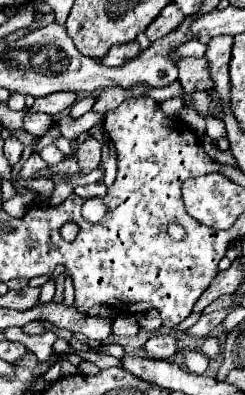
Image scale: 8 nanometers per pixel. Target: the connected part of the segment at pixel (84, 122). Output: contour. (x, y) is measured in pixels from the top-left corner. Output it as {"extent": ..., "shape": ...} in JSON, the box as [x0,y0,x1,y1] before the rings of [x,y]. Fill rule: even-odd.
{"extent":[58,110,104,142],"shape":[[[90,110],[86,116],[80,116],[80,118],[64,116],[64,118],[60,118],[60,120],[58,120],[58,124],[60,124],[62,136],[64,136],[64,138],[68,138],[68,140],[72,142],[72,140],[76,140],[76,138],[78,138],[78,134],[88,132],[92,126],[96,126],[98,122],[102,122],[102,118],[104,118],[104,114],[100,116],[100,114],[96,114],[96,112],[92,112],[92,110]]]}

